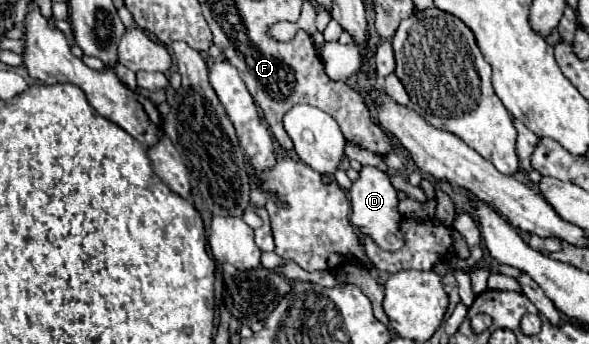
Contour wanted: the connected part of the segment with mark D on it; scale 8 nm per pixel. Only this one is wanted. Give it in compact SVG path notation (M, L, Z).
M365 165L359 171L357 181L353 181L349 197L351 197L351 223L361 231L369 233L383 249L399 249L397 225L401 221L401 213L397 211L397 203L399 203L397 189L391 185L389 175L377 167Z

